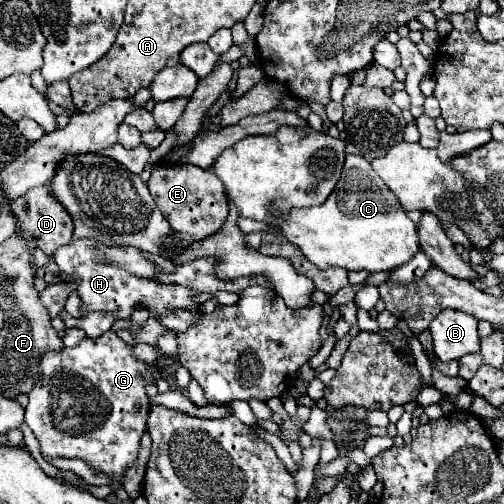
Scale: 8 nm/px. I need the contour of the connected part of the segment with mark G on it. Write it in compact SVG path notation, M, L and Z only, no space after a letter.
M107 331L99 339L83 339L73 349L63 349L59 353L47 353L41 359L41 379L29 393L29 405L25 407L25 423L35 433L41 455L47 463L57 457L83 459L91 469L109 477L109 485L119 489L125 481L125 471L135 463L141 447L141 437L147 431L149 397L145 387L157 383L157 373L163 375L163 367L157 363L145 363L135 357L133 347L129 347L117 333Z

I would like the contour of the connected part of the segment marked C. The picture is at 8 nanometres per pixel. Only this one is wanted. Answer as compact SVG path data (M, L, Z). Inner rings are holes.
M347 155L343 173L339 183L335 185L335 191L329 195L329 199L319 207L309 209L295 209L291 211L289 219L277 227L289 243L295 243L305 257L315 263L317 267L343 267L347 271L389 271L393 267L399 267L403 263L409 263L415 253L419 251L419 239L417 239L417 227L407 217L407 213L399 207L393 191L375 175L371 169L371 163L365 161L359 155Z

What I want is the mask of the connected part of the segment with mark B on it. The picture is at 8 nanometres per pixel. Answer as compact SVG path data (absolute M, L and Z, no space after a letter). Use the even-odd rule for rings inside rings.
M447 309L441 311L429 325L433 351L441 361L461 359L467 353L479 351L477 319L473 315Z

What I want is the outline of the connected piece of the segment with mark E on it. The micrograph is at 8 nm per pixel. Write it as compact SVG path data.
M189 163L157 167L151 171L151 179L147 185L159 211L171 223L171 229L181 235L181 241L177 241L175 245L167 243L165 251L175 251L177 247L185 247L189 241L197 241L215 233L227 217L227 197L223 193L225 187L221 179L213 175L211 169L201 169Z

